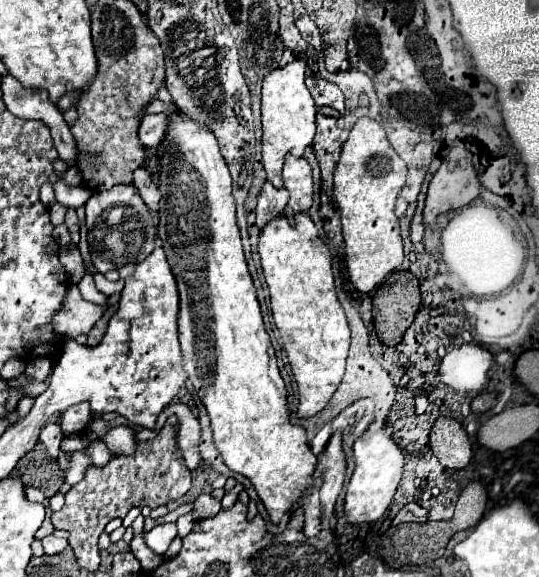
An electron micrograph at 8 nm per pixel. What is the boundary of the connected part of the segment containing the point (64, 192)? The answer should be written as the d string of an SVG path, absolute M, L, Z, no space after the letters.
M59 178L59 182L57 182L53 188L55 188L57 202L63 204L63 206L83 206L83 204L87 202L87 198L91 196L91 192L89 192L85 186L71 188L71 186L63 184L61 178Z

